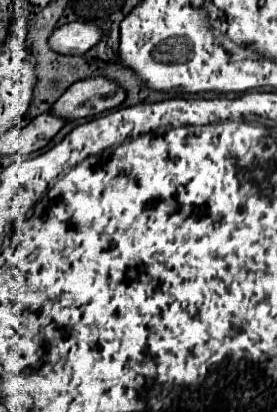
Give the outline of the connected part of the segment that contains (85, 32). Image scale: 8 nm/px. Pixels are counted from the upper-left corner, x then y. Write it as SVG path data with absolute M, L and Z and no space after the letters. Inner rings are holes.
M66 23L52 31L48 45L60 55L84 55L92 45L100 41L100 31L84 23Z

